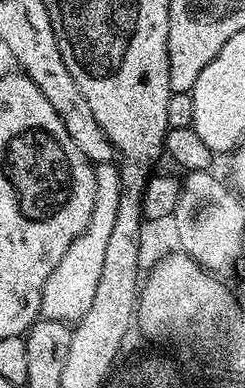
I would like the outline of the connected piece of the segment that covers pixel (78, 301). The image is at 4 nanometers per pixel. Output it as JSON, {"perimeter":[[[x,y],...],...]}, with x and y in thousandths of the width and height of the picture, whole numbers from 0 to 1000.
{"perimeter":[[[400,418],[388,428],[388,536],[355,588],[257,649],[257,670],[224,680],[224,701],[192,711],[167,776],[167,820],[204,820],[245,830],[310,832],[371,794],[371,771],[388,742],[404,742],[404,709],[420,701],[420,660],[437,652],[437,616],[453,588],[469,588],[469,552],[486,546],[494,503],[494,441],[461,418]]]}

